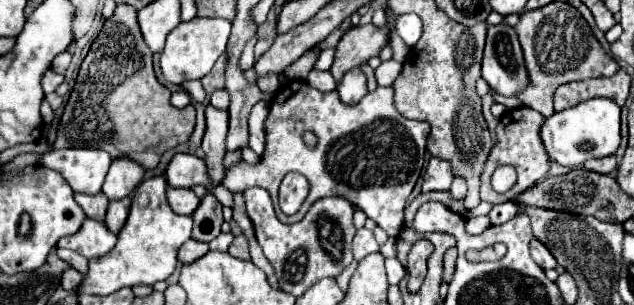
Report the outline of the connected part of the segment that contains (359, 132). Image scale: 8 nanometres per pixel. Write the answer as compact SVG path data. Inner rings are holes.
M290 80L284 86L280 86L280 90L274 94L274 98L270 102L270 114L264 122L264 130L266 130L266 150L264 150L260 164L250 166L244 160L240 160L236 166L226 170L224 186L230 192L244 192L252 186L260 186L260 188L268 190L268 194L272 196L274 208L276 208L276 216L284 224L300 222L306 216L306 210L312 206L312 202L326 198L326 196L340 196L340 198L346 198L352 206L366 212L366 216L372 218L390 236L398 236L400 228L404 226L406 200L408 200L410 192L414 190L414 186L422 174L422 168L424 168L426 138L430 134L430 124L422 122L422 120L404 118L394 106L394 88L392 86L388 86L388 88L378 86L374 92L368 92L356 106L346 106L340 102L336 90L324 94L324 92L308 86L304 81L292 82ZM306 130L312 130L318 136L318 146L312 150L302 140L302 134ZM288 172L300 172L310 182L310 194L294 216L286 216L278 206L278 188L280 188L282 178Z

